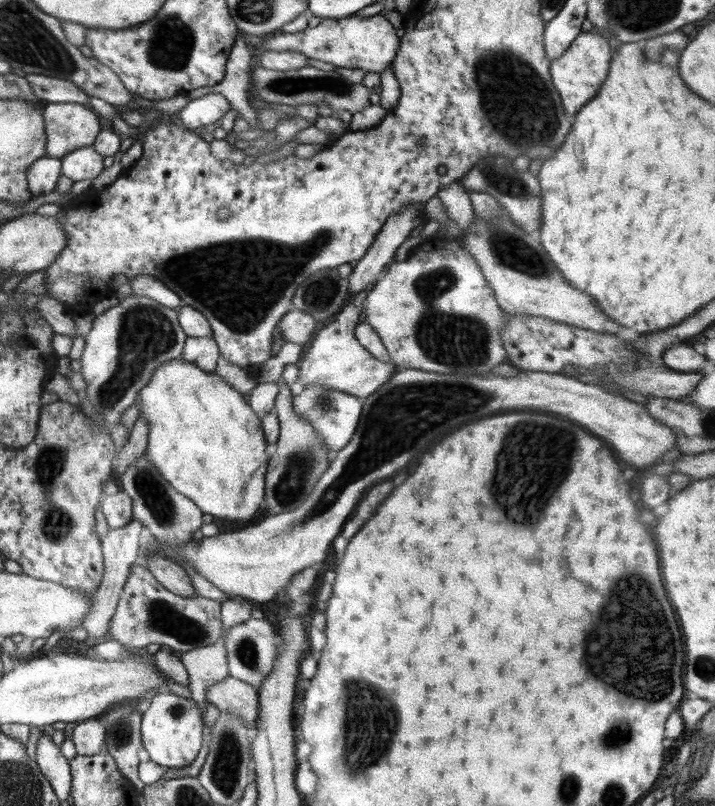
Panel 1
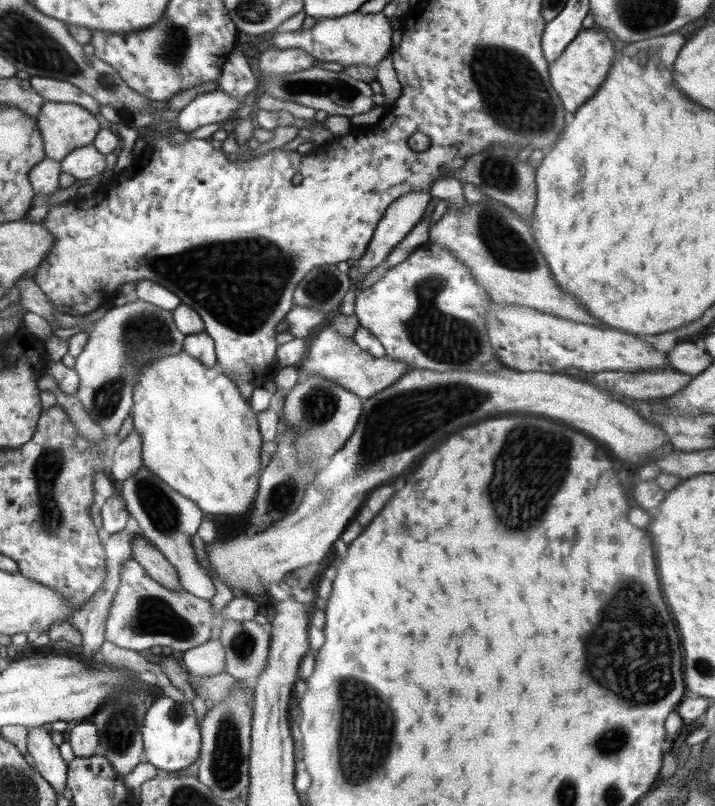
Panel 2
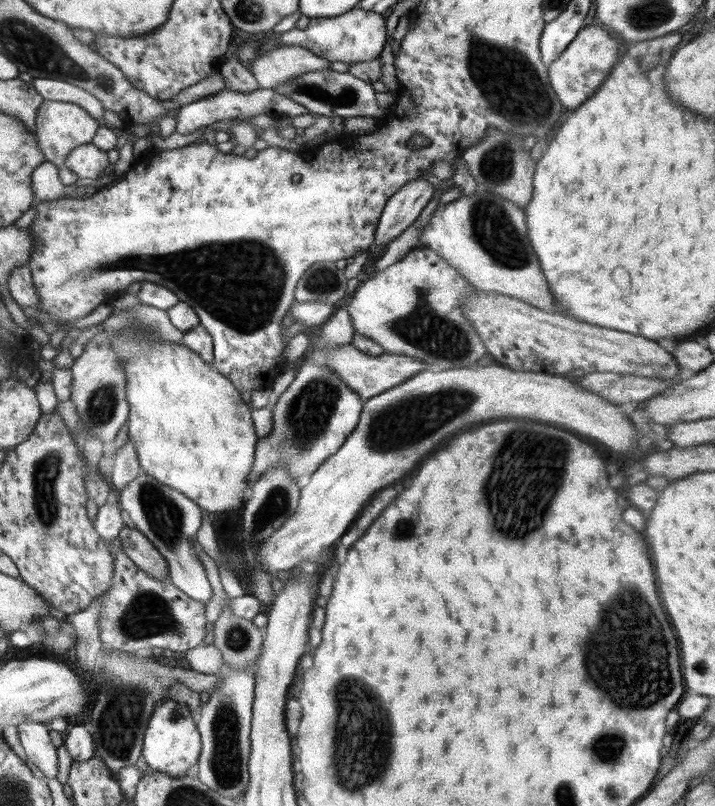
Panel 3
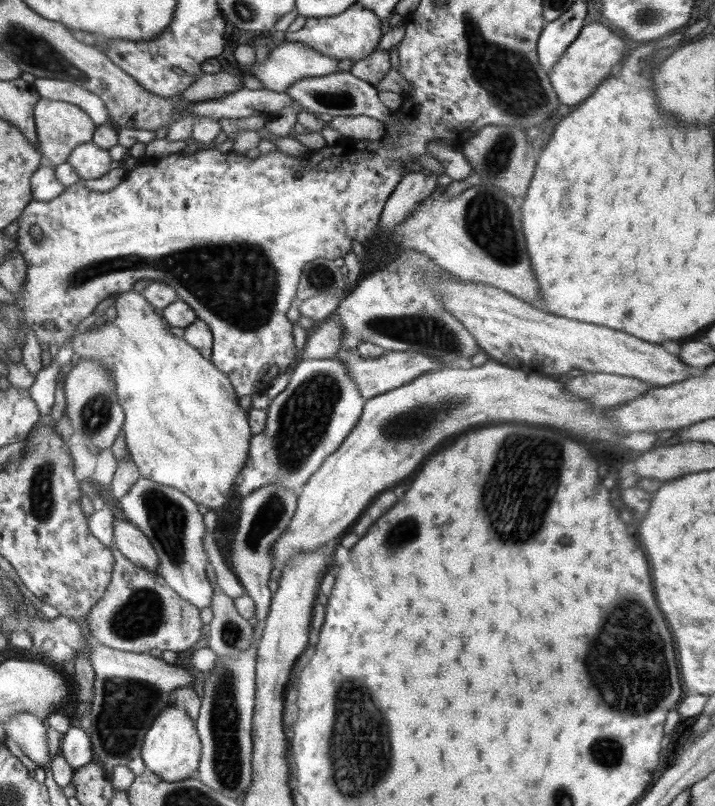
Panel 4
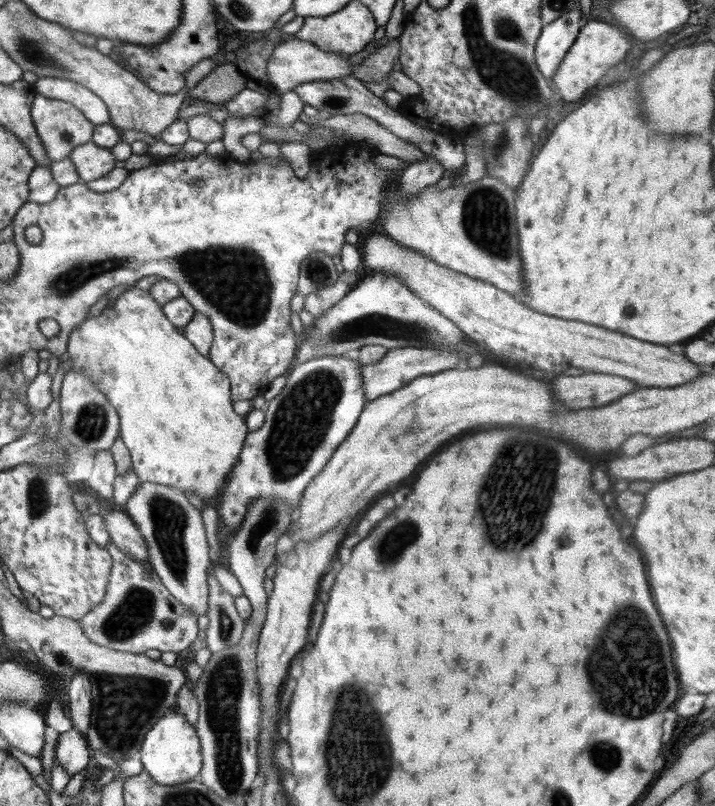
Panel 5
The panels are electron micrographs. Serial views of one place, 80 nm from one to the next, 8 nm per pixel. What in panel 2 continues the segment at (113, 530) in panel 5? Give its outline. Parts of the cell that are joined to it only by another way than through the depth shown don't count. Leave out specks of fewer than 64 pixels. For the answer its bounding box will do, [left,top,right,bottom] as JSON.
[133,537,181,590]

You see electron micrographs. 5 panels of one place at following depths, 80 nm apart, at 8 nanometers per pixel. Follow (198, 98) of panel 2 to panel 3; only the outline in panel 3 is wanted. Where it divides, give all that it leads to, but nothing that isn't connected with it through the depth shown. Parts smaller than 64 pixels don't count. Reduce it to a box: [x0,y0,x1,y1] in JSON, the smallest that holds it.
[175,88,309,134]

